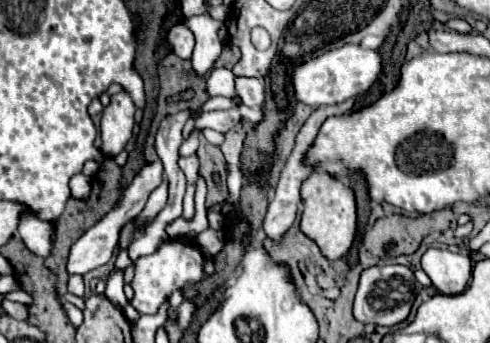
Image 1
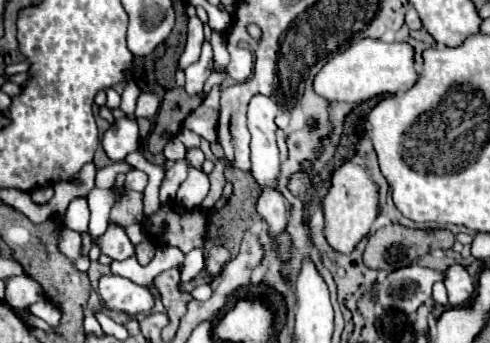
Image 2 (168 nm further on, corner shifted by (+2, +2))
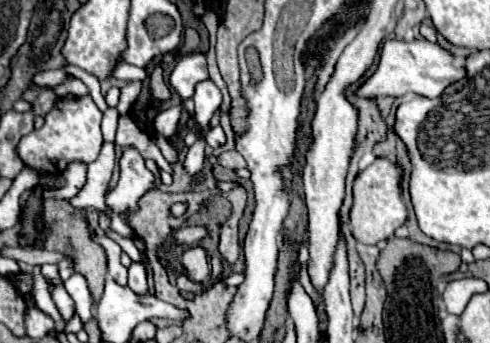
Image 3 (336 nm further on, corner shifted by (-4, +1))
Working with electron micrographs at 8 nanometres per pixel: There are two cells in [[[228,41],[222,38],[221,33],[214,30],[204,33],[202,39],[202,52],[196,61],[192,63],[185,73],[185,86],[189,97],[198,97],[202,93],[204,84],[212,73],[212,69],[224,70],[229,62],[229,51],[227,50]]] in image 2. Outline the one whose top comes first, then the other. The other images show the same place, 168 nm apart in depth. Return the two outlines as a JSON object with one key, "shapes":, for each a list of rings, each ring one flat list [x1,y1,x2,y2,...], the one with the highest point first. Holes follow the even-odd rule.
{"shapes":[[[214,30,209,31,210,44,212,46,212,55,213,55,213,68,216,70,224,70,227,67,229,62,229,51,227,50,228,41,225,38,222,38,221,33,217,33]],[[210,32,204,33,201,44,202,52,198,61,189,65,186,70,183,70,185,73,185,86,183,89,186,90,189,97,195,98,202,93,204,84,212,73,214,59,212,55,212,46,210,44,210,36]]]}

